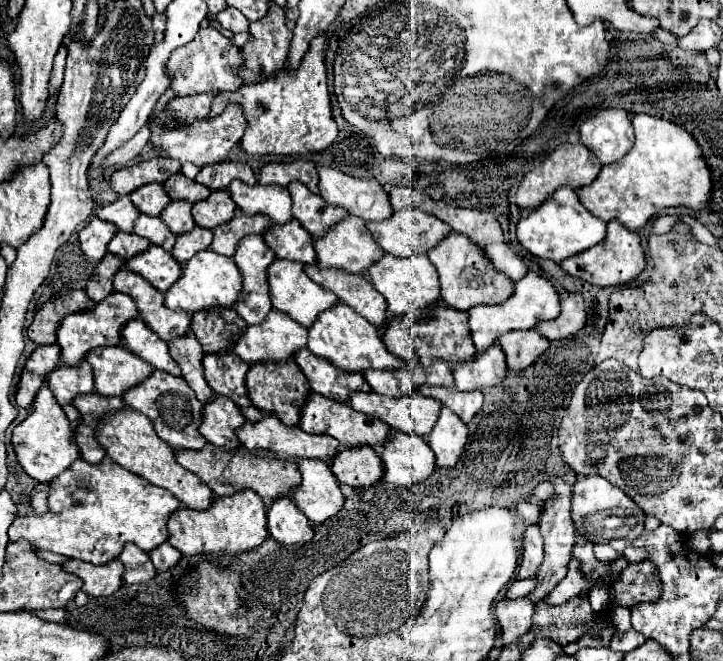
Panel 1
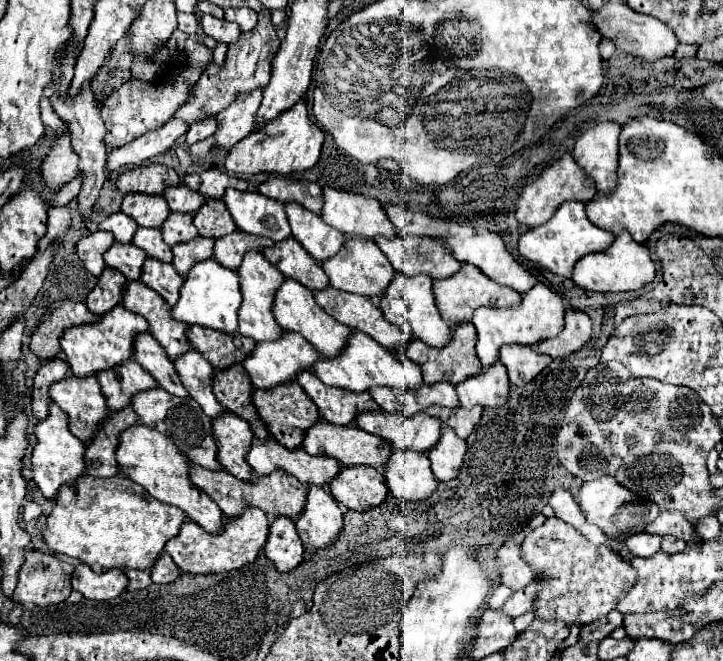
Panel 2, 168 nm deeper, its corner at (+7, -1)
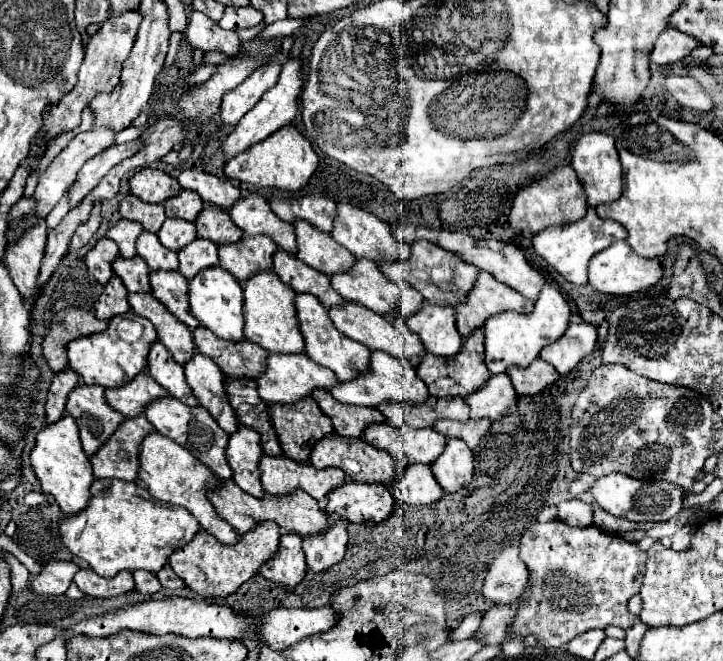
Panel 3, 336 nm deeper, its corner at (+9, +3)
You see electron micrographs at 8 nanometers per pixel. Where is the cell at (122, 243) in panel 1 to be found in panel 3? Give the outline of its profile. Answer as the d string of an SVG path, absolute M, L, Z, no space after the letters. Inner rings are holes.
M134 255L130 259L116 257L112 261L112 269L116 275L120 275L120 279L124 281L124 285L130 293L150 291L150 281L148 281L150 269L144 263L144 259L140 259L140 255Z

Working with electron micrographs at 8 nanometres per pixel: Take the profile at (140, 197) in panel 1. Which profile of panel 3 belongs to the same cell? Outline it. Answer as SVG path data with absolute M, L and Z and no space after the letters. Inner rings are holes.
M128 195L120 203L120 215L124 219L142 223L142 227L150 233L158 233L158 229L166 219L162 203L146 203L146 201L140 201L136 195Z

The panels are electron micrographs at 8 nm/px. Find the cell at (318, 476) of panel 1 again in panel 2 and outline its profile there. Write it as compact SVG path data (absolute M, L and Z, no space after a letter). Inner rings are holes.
M310 485L304 513L296 521L298 535L306 547L326 549L342 535L342 509L322 487Z

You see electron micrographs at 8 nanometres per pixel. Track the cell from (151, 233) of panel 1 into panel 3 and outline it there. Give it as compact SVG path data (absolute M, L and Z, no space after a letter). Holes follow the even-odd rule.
M142 231L138 241L136 241L136 251L138 255L148 263L150 269L178 269L178 257L170 249L166 249L154 233Z

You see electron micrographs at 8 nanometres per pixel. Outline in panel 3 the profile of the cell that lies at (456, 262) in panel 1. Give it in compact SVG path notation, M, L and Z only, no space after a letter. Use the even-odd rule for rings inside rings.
M480 271L472 291L454 307L456 311L456 325L460 335L468 335L468 331L482 327L484 319L500 313L500 311L518 311L528 313L532 311L534 303L522 297L518 291L508 289L500 281L496 281L490 273Z

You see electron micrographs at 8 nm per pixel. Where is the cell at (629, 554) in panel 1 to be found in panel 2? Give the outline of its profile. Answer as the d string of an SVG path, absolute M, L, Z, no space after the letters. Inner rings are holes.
M636 533L636 535L630 535L630 539L626 539L626 545L638 557L652 557L662 545L662 535Z

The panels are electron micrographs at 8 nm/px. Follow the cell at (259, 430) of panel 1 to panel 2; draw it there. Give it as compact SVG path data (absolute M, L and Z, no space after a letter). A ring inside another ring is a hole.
M276 439L254 441L246 459L258 477L266 477L274 471L286 471L304 485L326 487L326 483L340 473L340 463L336 459L312 457L306 455L304 449L288 451L276 443Z

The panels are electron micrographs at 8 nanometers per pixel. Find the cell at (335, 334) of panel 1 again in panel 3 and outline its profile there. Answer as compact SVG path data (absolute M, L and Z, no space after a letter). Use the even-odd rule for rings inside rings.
M372 351L368 369L362 371L352 381L342 381L332 387L332 397L346 405L364 405L378 407L382 401L398 401L398 403L424 403L428 399L428 389L424 381L416 375L416 367L410 361L398 359L384 351Z

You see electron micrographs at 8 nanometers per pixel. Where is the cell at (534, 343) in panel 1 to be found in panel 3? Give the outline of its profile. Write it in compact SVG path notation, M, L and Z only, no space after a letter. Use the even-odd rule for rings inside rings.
M540 357L534 359L528 367L508 367L506 373L510 375L518 395L540 393L548 383L554 383L558 379L556 369Z

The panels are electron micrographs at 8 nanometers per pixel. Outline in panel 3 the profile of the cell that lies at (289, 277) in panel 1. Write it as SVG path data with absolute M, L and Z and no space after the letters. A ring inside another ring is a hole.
M296 293L296 317L298 317L298 325L300 325L300 333L304 337L304 353L320 363L322 367L328 367L336 373L336 377L340 381L348 381L354 379L358 373L362 373L368 367L368 357L370 357L370 349L364 347L362 343L342 335L332 319L328 317L326 307L314 299L312 295L304 295L304 293Z

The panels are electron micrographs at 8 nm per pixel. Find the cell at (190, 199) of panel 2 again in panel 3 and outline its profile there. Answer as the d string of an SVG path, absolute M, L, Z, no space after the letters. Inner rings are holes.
M182 189L176 197L166 199L164 207L166 207L166 217L182 217L194 221L202 209L202 199L200 195L196 195L196 191Z

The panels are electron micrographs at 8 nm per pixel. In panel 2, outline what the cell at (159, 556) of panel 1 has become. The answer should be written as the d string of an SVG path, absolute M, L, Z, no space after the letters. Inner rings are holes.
M166 553L158 559L158 563L152 569L152 581L154 583L172 583L178 579L178 575L180 575L180 571L178 571L176 563Z

